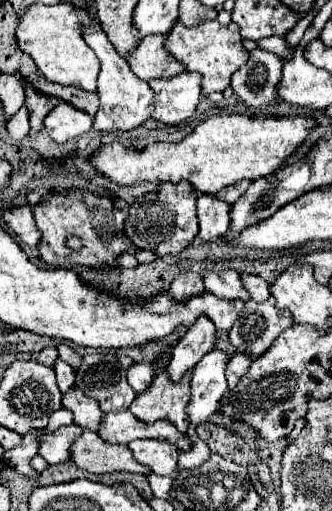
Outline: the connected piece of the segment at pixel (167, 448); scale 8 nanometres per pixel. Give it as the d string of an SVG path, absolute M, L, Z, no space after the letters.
M135 440L127 444L135 460L147 464L155 474L167 476L177 464L177 446L167 440Z

